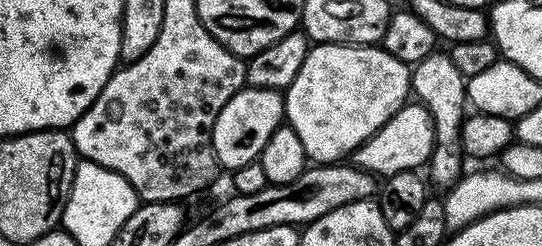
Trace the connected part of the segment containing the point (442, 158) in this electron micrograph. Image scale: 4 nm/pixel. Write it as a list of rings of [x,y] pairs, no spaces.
[[[437,50],[422,58],[411,69],[412,87],[415,99],[428,110],[430,131],[434,137],[432,155],[426,161],[426,170],[432,174],[431,183],[451,186],[465,175],[464,160],[466,153],[460,141],[460,127],[466,119],[466,101],[468,86],[466,77],[454,66],[451,55],[447,51]]]

